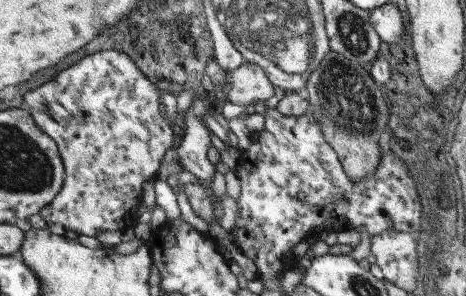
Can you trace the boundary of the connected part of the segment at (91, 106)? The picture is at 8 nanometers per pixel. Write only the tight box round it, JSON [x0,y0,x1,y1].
[24,51,176,237]

